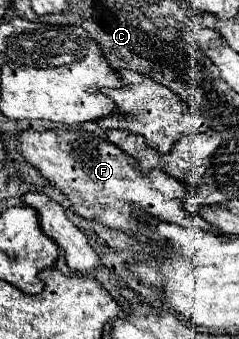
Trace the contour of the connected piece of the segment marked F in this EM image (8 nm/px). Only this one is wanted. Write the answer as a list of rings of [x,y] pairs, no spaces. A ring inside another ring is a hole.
[[[25,130],[19,134],[17,140],[17,150],[21,152],[21,158],[31,164],[35,170],[39,170],[43,174],[43,178],[47,178],[61,194],[71,196],[75,200],[71,200],[75,212],[83,218],[89,220],[97,220],[109,228],[121,230],[121,232],[131,232],[131,234],[139,234],[145,238],[151,238],[153,234],[143,228],[141,224],[135,222],[133,214],[131,214],[131,206],[135,204],[141,210],[145,210],[147,214],[163,220],[163,222],[171,222],[177,226],[191,226],[191,228],[209,228],[211,232],[223,234],[219,228],[211,226],[209,222],[205,222],[203,218],[199,218],[199,214],[195,212],[187,212],[185,204],[183,204],[183,196],[187,192],[187,188],[171,178],[169,174],[165,174],[163,170],[147,170],[143,172],[137,162],[129,160],[125,156],[123,150],[119,150],[117,146],[109,144],[105,138],[93,134],[93,132],[85,132],[85,130]],[[105,206],[105,214],[97,214],[101,208]]]

